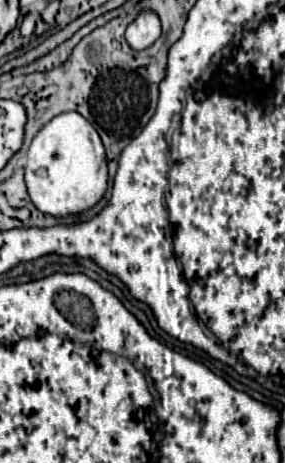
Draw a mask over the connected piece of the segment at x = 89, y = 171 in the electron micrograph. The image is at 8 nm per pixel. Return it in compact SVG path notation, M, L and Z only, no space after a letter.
M63 112L51 118L27 150L25 184L37 210L51 216L79 214L97 204L107 190L105 148L97 130L79 112Z

